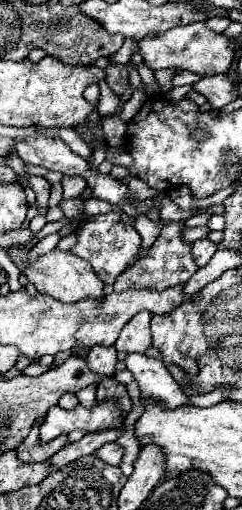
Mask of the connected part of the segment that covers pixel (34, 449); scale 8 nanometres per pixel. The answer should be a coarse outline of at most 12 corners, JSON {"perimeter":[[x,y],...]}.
{"perimeter":[[38,418],[16,450],[24,462],[44,462],[68,444],[62,434],[40,444]]}

